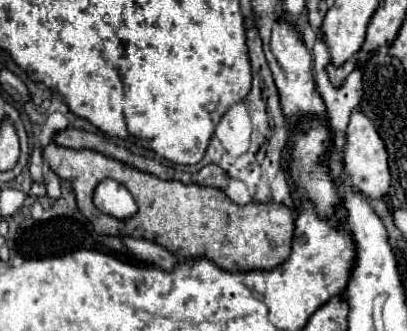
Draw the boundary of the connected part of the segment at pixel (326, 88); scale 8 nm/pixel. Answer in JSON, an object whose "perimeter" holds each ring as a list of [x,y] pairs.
{"perimeter":[[[317,37],[315,47],[315,81],[317,89],[327,105],[327,121],[333,131],[333,151],[331,151],[331,173],[335,179],[343,173],[343,147],[345,147],[345,129],[349,123],[351,111],[359,105],[363,87],[361,87],[361,73],[355,69],[347,79],[341,89],[335,89],[329,79],[327,79],[327,59],[325,59],[325,43],[321,37]]]}

